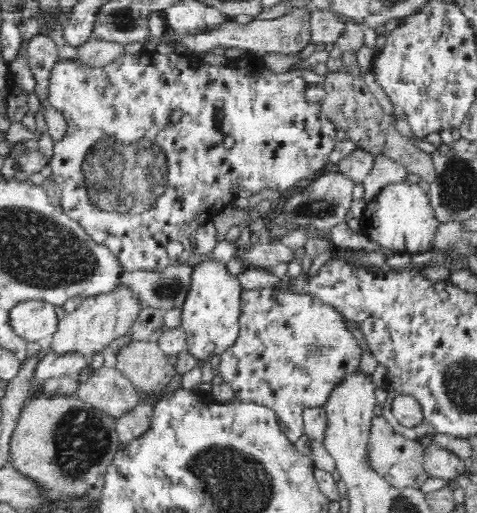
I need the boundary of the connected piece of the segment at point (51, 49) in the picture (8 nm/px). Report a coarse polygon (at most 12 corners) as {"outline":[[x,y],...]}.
{"outline":[[49,35],[28,42],[35,94],[50,105],[51,76],[60,61],[57,43]]}

